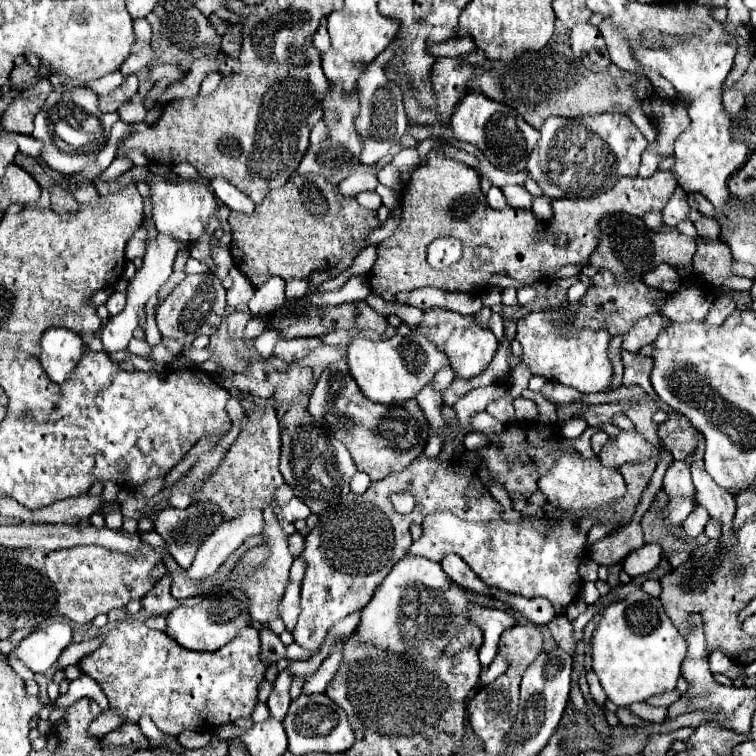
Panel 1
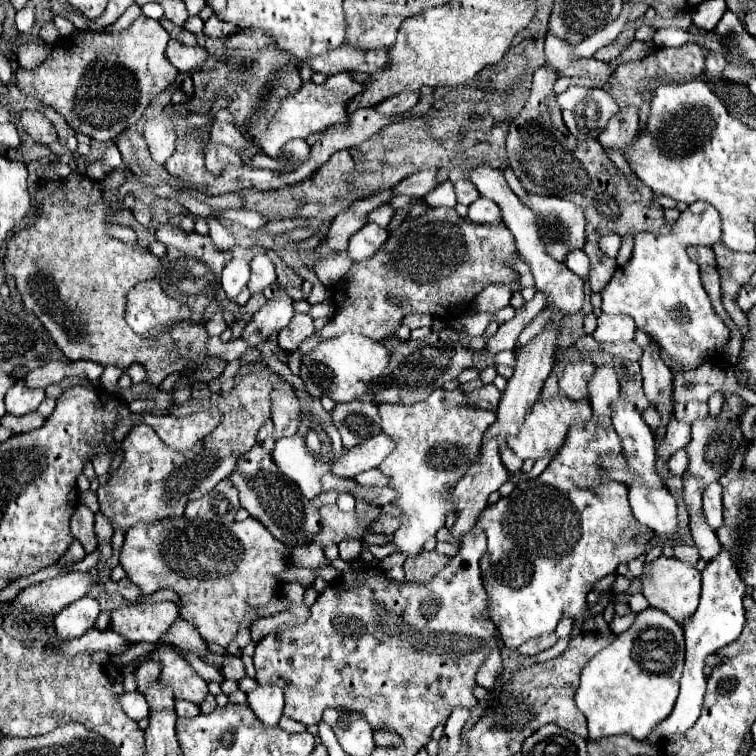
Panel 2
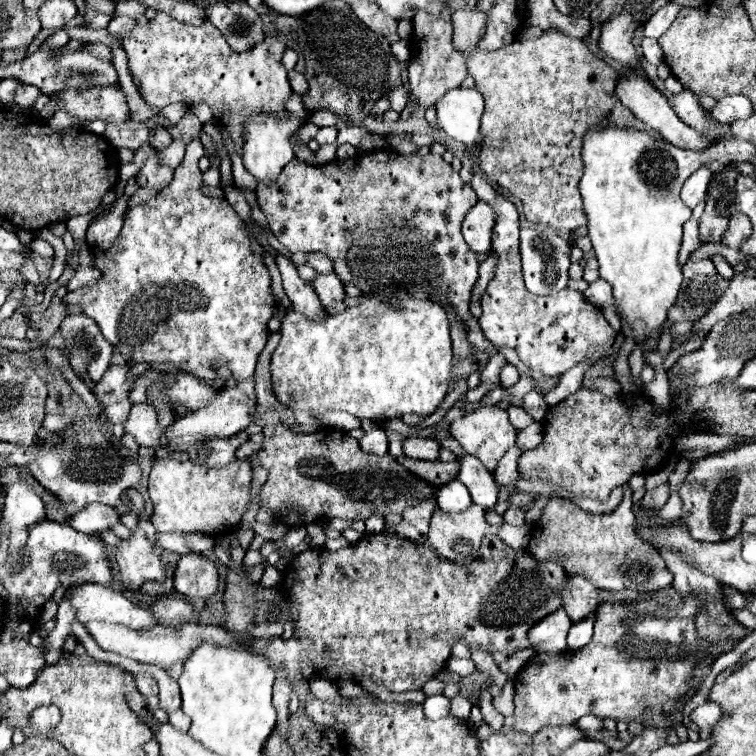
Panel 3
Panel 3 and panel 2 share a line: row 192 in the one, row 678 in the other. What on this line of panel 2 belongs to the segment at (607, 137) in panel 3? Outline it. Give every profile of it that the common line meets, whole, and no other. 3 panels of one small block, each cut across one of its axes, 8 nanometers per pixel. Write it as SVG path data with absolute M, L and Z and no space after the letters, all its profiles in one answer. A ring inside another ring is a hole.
M646 608L636 614L634 624L618 634L614 642L602 648L582 670L580 688L576 690L576 706L584 712L588 720L588 740L598 740L604 736L632 734L636 740L644 740L652 728L662 722L676 704L680 674L684 666L684 630L666 612L658 608Z

